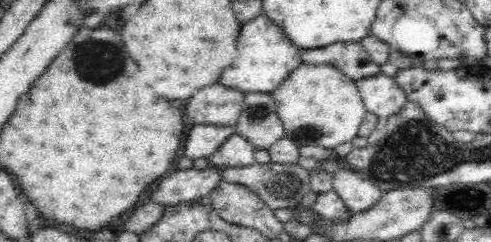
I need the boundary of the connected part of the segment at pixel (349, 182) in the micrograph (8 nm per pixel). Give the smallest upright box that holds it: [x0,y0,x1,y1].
[333,166,384,212]

